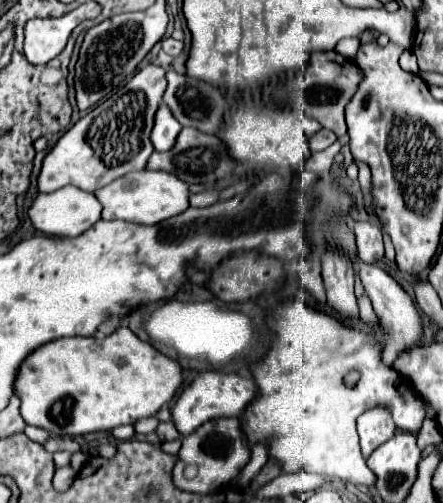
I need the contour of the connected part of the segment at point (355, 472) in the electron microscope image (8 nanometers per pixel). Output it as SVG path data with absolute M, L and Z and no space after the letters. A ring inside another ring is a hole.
M303 286L298 288L295 297L282 300L274 308L270 328L276 332L272 350L262 364L252 366L260 396L242 418L250 444L268 442L270 456L278 458L284 472L306 470L356 486L372 486L374 474L360 454L356 418L366 410L384 406L392 412L397 429L416 434L424 420L424 404L418 396L414 402L410 380L382 366L380 344L372 334L354 330L312 310L306 303ZM352 368L360 372L360 382L356 388L346 388L342 376Z

